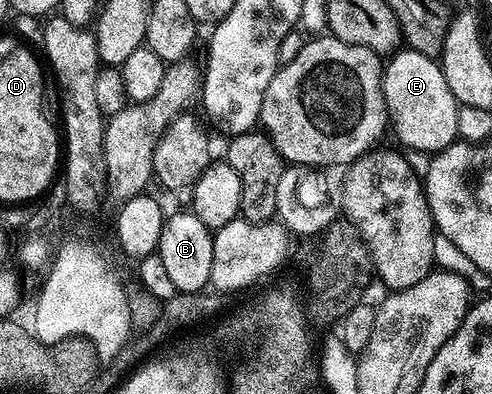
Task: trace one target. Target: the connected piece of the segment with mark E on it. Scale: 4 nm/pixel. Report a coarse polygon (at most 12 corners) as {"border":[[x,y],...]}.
{"border":[[439,62],[383,64],[390,127],[412,151],[457,142],[460,107]]}

